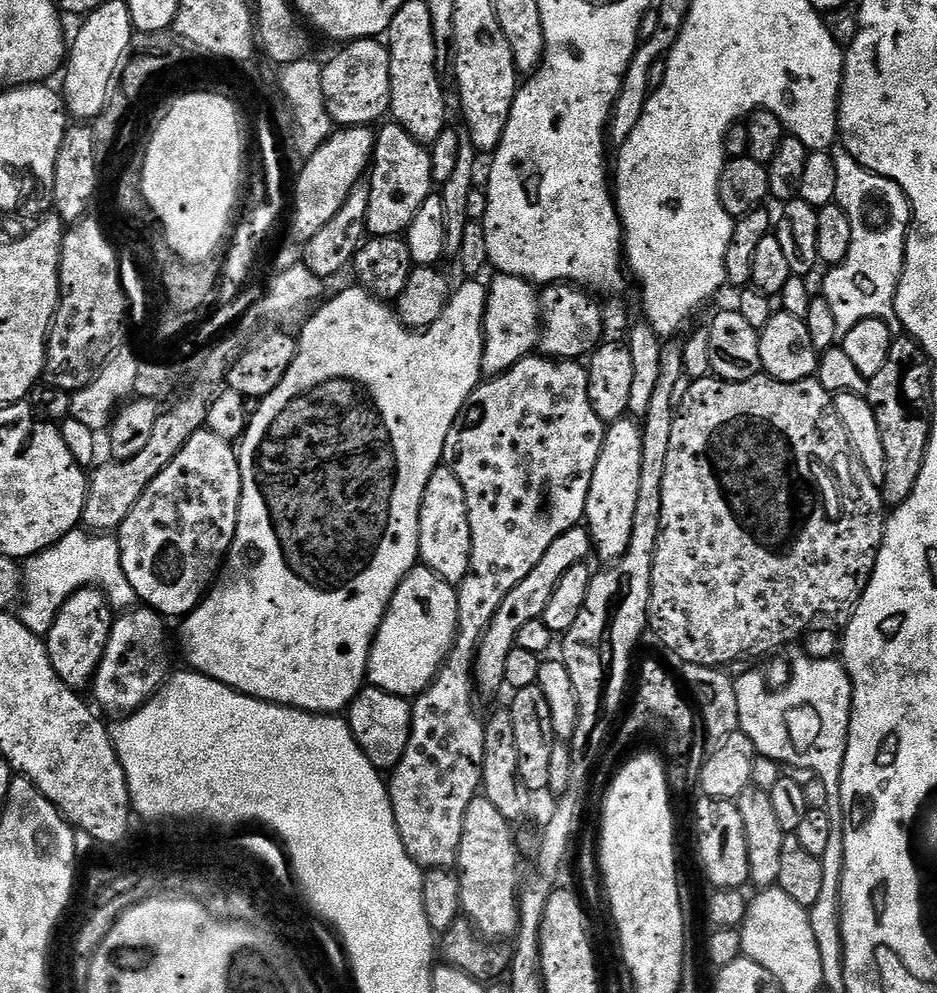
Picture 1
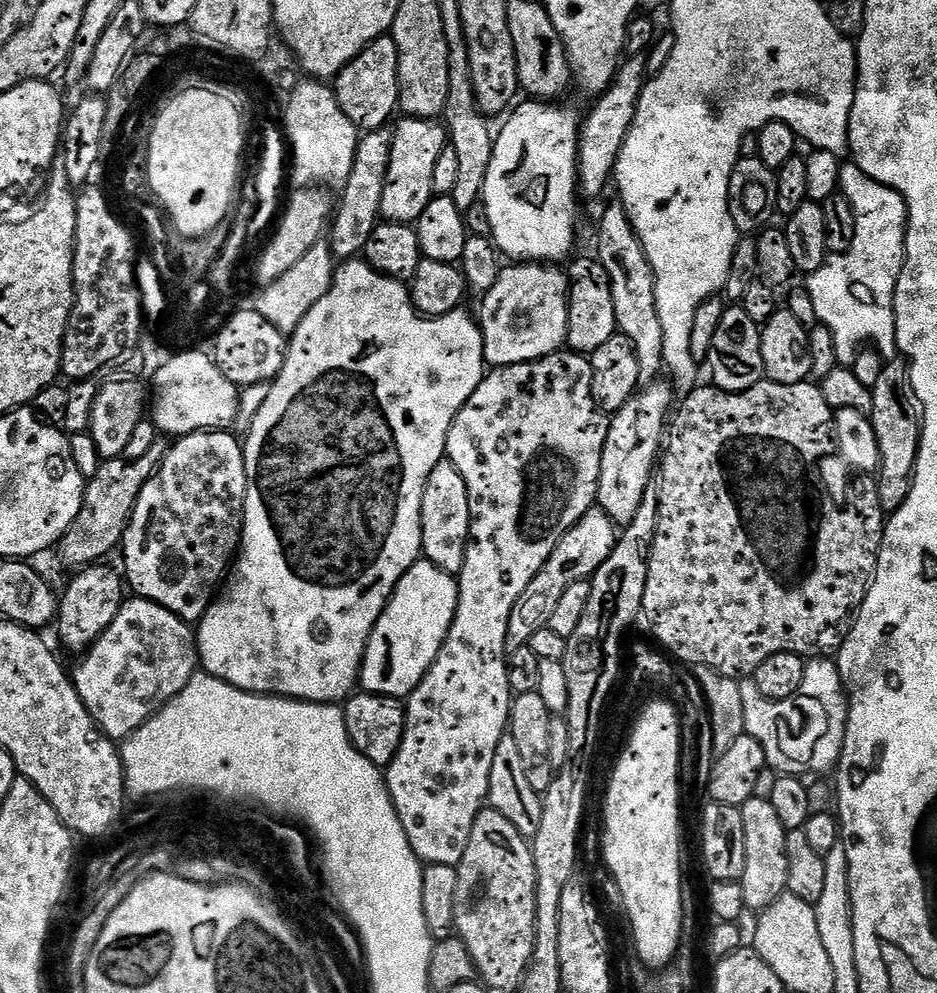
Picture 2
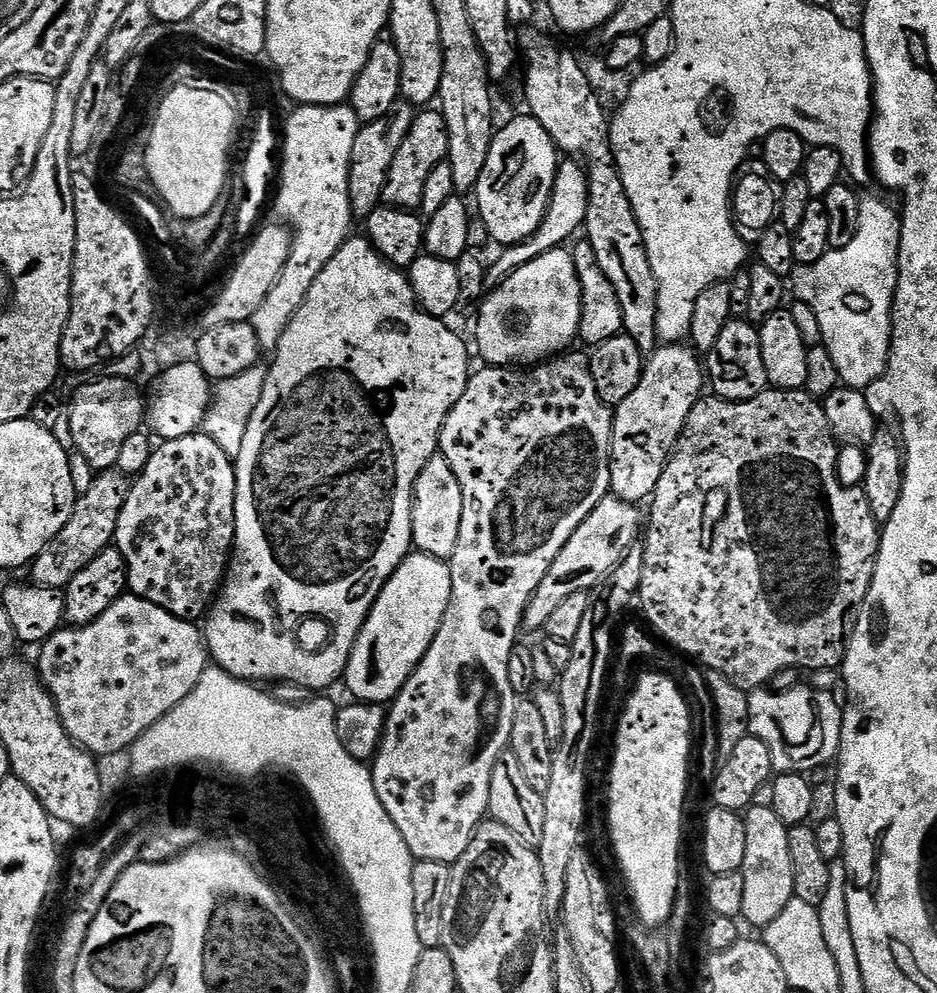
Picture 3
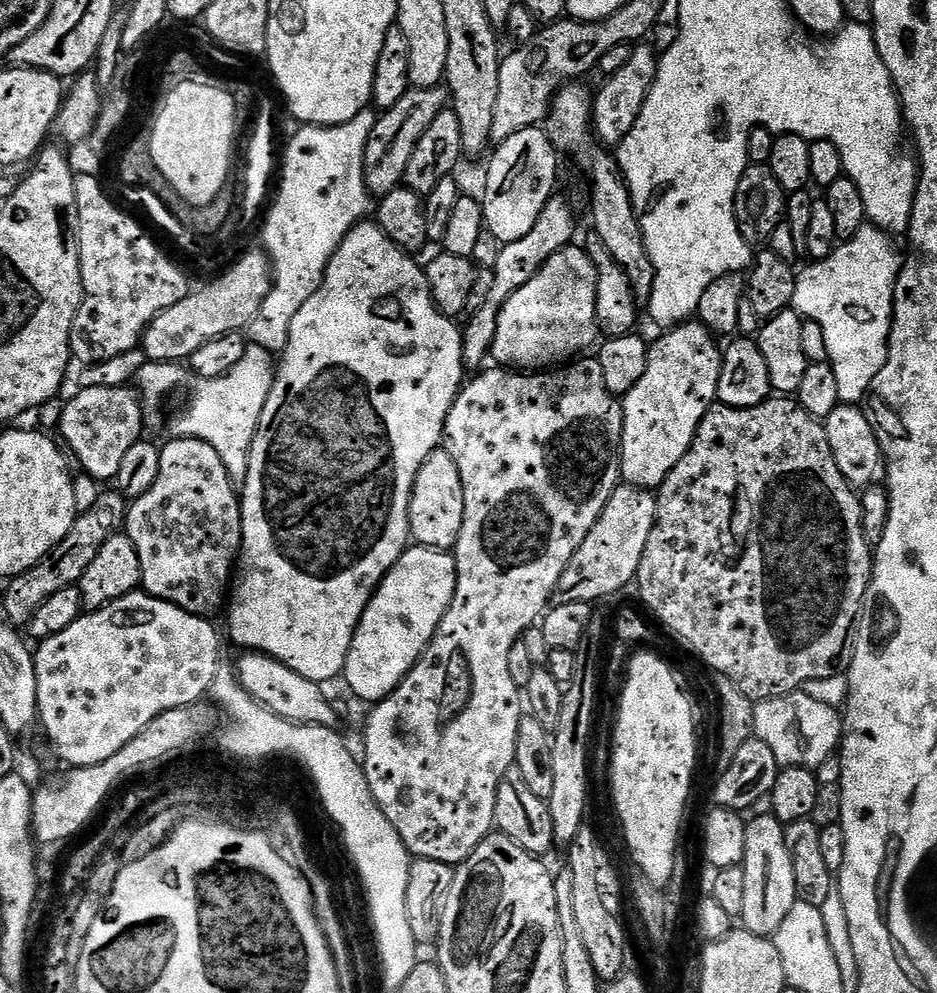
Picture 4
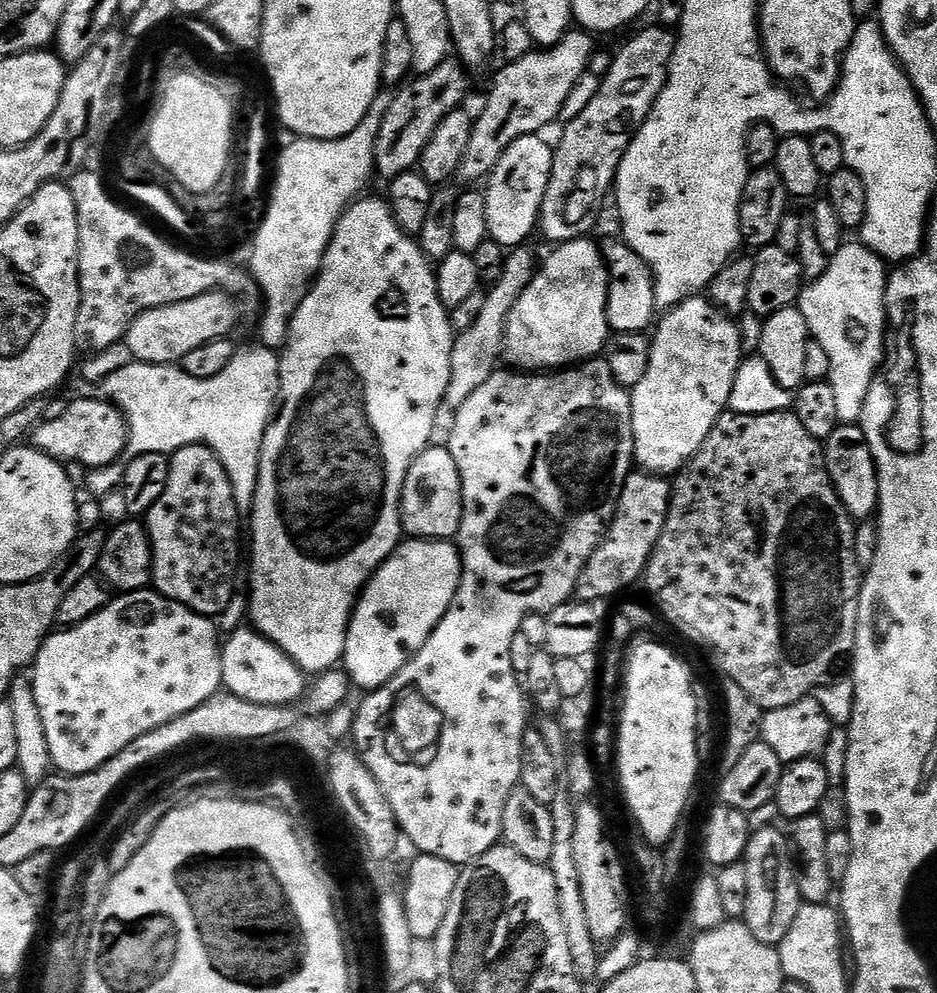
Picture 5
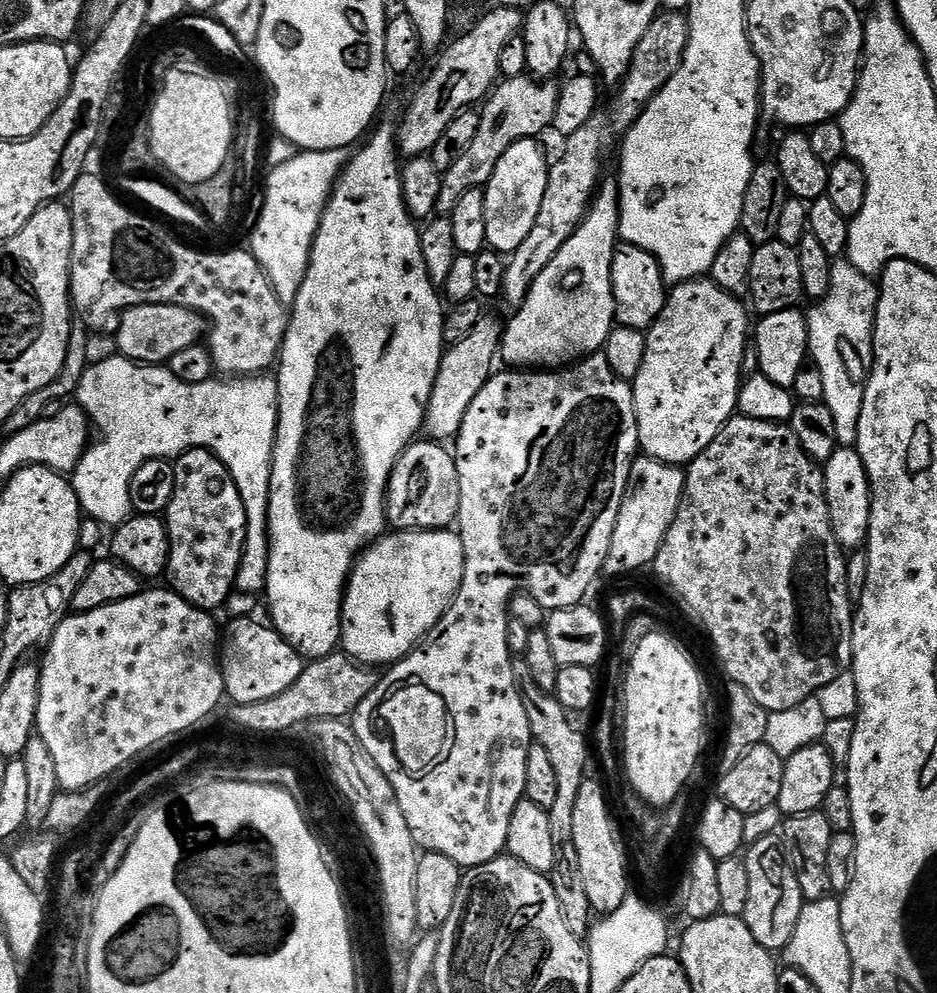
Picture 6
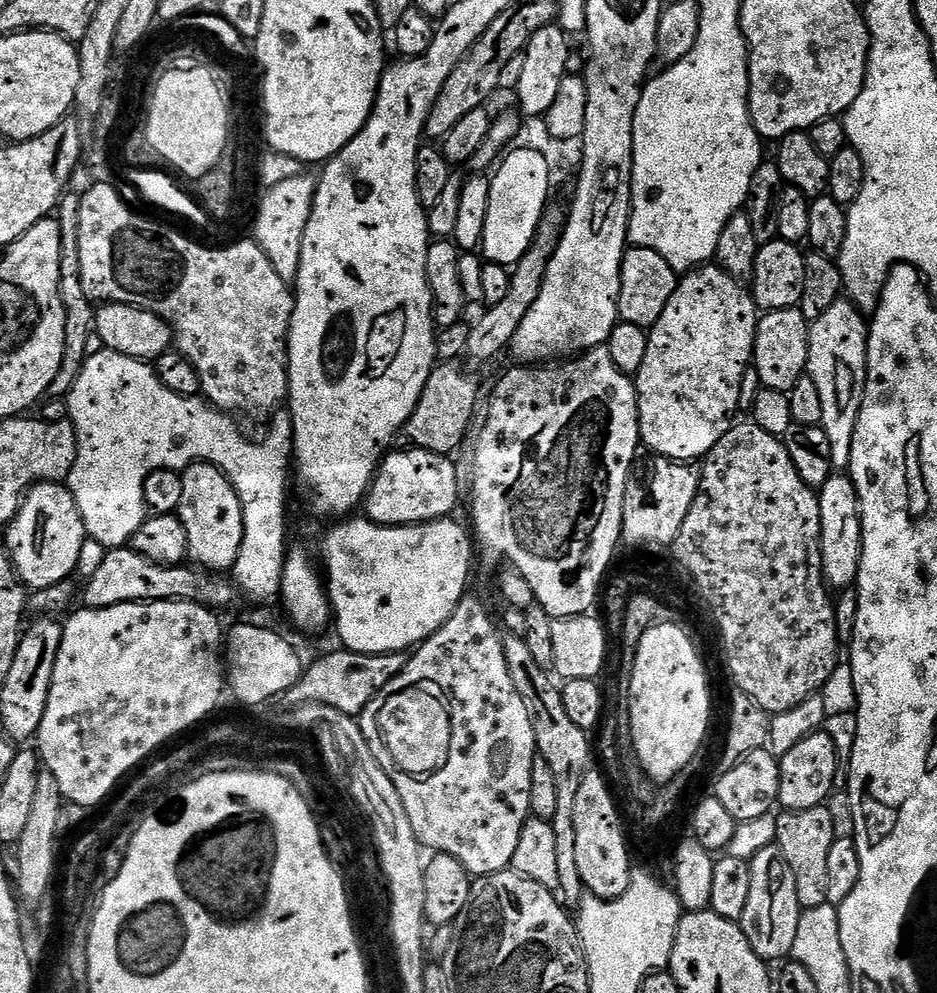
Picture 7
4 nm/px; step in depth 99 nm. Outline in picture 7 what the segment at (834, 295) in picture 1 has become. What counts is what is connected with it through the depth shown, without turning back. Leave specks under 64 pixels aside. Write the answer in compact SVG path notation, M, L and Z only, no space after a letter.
M836 300L822 318L811 321L806 372L814 386L818 386L818 394L822 398L822 426L826 430L826 438L830 438L832 463L837 469L847 469L868 373L868 324L865 313L851 300Z

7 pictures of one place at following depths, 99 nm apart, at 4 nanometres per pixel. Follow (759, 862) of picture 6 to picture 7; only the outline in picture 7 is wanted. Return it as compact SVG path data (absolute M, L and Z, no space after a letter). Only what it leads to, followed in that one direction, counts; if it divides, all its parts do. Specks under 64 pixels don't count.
M775 846L758 850L750 863L750 898L738 921L740 929L746 934L754 954L766 962L783 961L792 955L794 938L798 934L798 918L802 911L798 902L798 886L794 886L794 874L790 874L790 866L786 866L780 849Z

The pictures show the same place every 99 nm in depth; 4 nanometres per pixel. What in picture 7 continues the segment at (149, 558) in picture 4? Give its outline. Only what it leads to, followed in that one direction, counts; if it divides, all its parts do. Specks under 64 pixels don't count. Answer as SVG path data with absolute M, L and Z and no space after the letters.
M192 464L182 472L182 502L178 502L175 515L179 516L183 529L186 530L188 543L188 560L197 569L209 574L231 573L234 562L238 562L238 550L242 546L242 502L238 502L238 494L234 486L230 486L230 478L218 470L213 464Z

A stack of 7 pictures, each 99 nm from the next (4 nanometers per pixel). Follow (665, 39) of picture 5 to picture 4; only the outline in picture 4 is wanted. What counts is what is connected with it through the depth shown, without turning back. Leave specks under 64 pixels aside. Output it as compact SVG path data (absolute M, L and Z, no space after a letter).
M640 42L631 51L628 61L601 86L600 93L595 93L592 102L594 135L604 146L618 146L624 141L626 134L630 134L634 122L638 122L638 114L656 77L657 49L651 43Z

